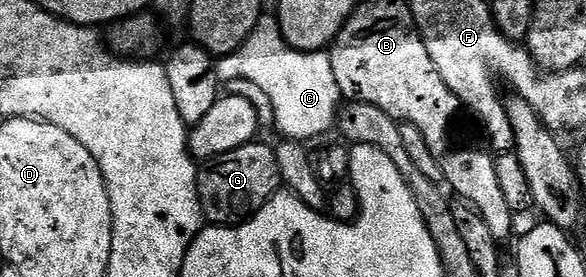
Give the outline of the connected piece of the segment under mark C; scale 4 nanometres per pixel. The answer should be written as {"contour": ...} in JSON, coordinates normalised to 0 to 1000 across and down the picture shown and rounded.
{"contour":[[[445,61],[433,116],[415,152],[398,195],[381,199],[369,224],[369,278],[377,300],[392,289],[423,289],[461,347],[471,422],[469,466],[480,469],[483,495],[491,505],[524,516],[526,498],[546,498],[560,466],[572,458],[577,415],[584,394],[584,343],[577,318],[577,289],[570,289],[567,199],[553,181],[505,181],[486,144],[478,112],[478,83],[469,61]]]}

